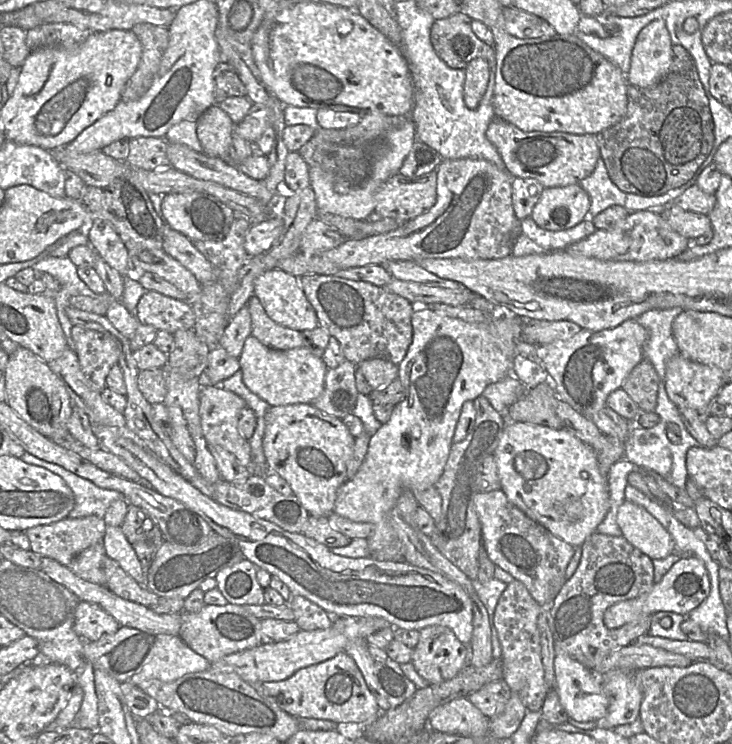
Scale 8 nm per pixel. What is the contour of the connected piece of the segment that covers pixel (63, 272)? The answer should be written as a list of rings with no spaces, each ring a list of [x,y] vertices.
[[[47,256],[33,267],[36,273],[48,273],[58,280],[60,283],[60,290],[53,294],[57,316],[64,335],[66,337],[68,346],[75,351],[75,345],[71,336],[73,324],[69,320],[66,309],[68,308],[69,300],[73,296],[85,295],[93,296],[93,292],[80,279],[77,273],[77,266],[66,257]]]

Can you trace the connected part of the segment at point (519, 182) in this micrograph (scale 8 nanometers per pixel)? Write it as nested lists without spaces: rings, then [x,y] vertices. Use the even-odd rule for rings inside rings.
[[[512,178],[512,205],[519,220],[531,216],[545,187],[534,178]]]

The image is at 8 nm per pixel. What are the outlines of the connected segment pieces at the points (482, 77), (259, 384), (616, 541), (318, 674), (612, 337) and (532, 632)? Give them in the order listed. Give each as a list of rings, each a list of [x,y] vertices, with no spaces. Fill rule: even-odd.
[[[474,58],[467,64],[463,95],[468,108],[475,109],[478,107],[486,92],[489,78],[489,65],[484,58]]]
[[[250,335],[245,340],[238,358],[244,384],[270,406],[310,404],[324,390],[328,368],[322,358],[314,355],[307,348],[274,350]]]
[[[595,532],[582,544],[581,549],[581,559],[575,573],[563,583],[553,599],[548,624],[554,644],[593,671],[609,652],[628,646],[648,634],[652,615],[643,615],[614,629],[605,626],[603,616],[610,606],[648,591],[654,585],[654,565],[649,556],[623,536]]]
[[[345,652],[302,668],[285,680],[262,682],[253,686],[260,695],[292,716],[328,720],[342,728],[364,726],[381,713],[359,668]]]
[[[636,319],[601,331],[582,329],[569,340],[537,345],[538,361],[549,374],[558,398],[589,418],[606,405],[611,392],[622,387],[632,369],[644,358],[647,330]]]
[[[514,580],[499,597],[493,616],[502,650],[503,680],[511,692],[518,695],[528,711],[541,711],[547,688],[541,658],[537,621],[543,607],[531,596],[525,585]]]

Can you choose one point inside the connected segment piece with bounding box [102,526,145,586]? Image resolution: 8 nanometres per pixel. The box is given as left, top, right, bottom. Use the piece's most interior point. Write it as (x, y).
(117, 547)

